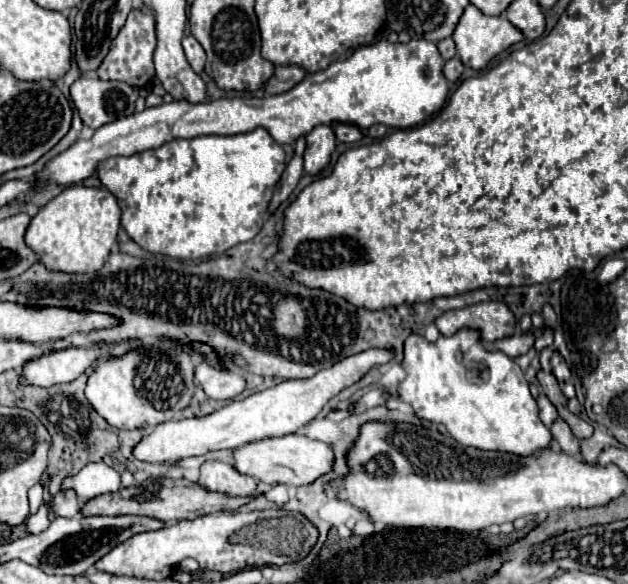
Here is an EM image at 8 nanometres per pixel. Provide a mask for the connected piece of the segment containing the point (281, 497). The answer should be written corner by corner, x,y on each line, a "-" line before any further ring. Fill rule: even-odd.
278,484
273,489
268,491
266,494
266,498
276,503
279,506
283,506
288,501
288,488
285,485

